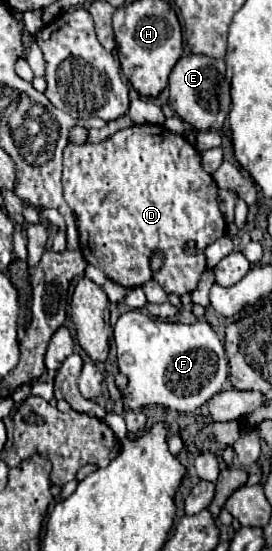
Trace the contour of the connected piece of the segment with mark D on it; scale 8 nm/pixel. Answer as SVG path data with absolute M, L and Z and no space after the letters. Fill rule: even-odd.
M133 125L101 143L77 145L69 141L63 151L63 163L65 201L77 215L81 253L93 267L129 289L151 279L167 293L177 295L191 293L197 287L205 271L205 253L187 253L187 243L193 241L197 249L207 249L227 233L227 221L219 209L217 183L203 169L199 151L183 135L175 135L163 125ZM153 253L163 257L163 265L157 271L149 263Z

